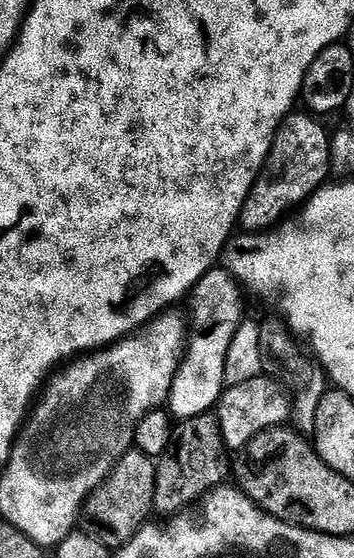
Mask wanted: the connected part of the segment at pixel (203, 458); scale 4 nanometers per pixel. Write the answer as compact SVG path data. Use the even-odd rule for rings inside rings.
M206 412L197 418L182 421L174 429L173 443L164 456L158 457L155 465L155 512L170 518L176 512L190 507L224 483L232 475L233 460L223 440L218 415Z

